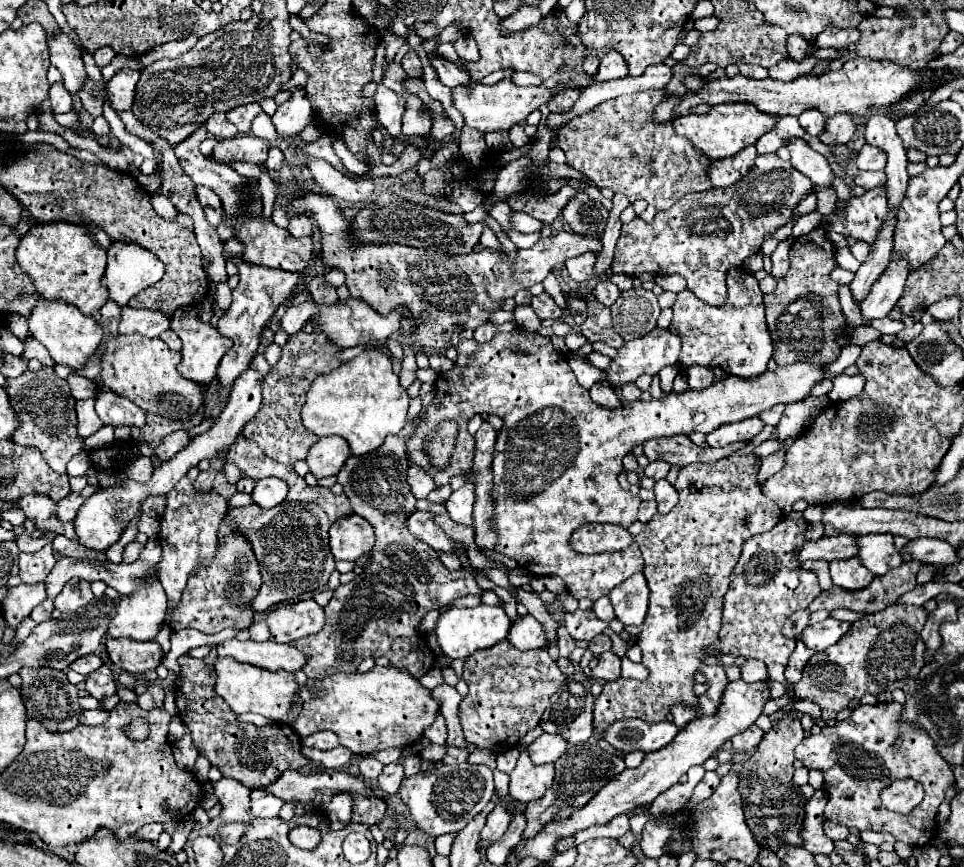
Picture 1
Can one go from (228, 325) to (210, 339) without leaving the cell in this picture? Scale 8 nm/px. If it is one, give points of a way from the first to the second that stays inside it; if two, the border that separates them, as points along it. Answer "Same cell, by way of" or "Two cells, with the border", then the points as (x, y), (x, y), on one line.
Two cells, with the border (217, 328), (224, 337), (232, 340), (233, 343), (232, 348), (220, 361), (217, 378)

